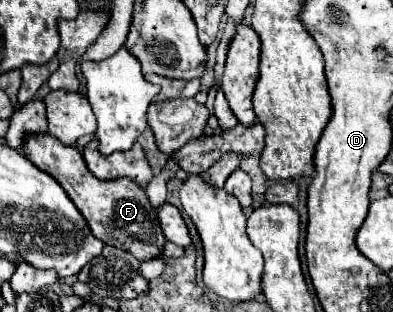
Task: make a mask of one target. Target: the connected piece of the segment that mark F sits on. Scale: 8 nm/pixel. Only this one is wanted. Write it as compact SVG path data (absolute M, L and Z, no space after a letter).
M33 133L27 135L23 141L23 153L25 157L39 167L41 171L49 173L71 197L75 207L81 211L81 215L87 219L91 233L103 241L103 235L107 235L107 243L121 247L129 251L133 257L139 261L149 261L157 259L163 253L165 237L159 227L157 211L151 207L145 191L131 179L111 179L111 181L101 181L97 179L85 165L85 159L79 149L67 147L59 143L49 133Z

